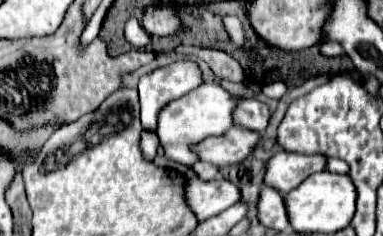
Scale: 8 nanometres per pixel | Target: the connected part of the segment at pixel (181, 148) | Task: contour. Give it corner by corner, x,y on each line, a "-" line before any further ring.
204,84
198,90
192,90
184,98
174,100
166,108
162,108
158,116
158,138
166,158
176,160
180,164
188,164
188,166
196,164
200,160
196,154
196,146
202,140
210,136
222,136
226,134
226,130
236,126
232,114
238,108
240,98
242,98
240,94
228,92
218,84

